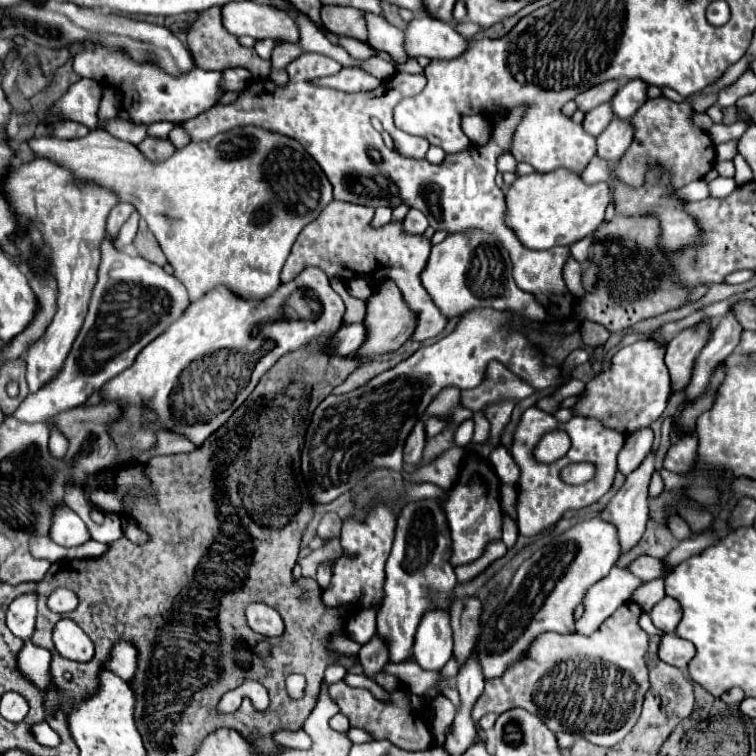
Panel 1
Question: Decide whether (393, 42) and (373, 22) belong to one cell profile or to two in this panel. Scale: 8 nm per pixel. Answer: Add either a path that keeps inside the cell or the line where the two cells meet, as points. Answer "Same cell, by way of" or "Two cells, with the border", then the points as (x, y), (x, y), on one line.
Same cell, by way of (384, 32)

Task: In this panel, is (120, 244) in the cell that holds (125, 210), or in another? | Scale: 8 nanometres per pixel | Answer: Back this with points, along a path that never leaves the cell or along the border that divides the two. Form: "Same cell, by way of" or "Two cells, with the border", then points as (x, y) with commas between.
Two cells, with the border (113, 240), (118, 236), (119, 230), (123, 227), (123, 224), (134, 213), (137, 212)

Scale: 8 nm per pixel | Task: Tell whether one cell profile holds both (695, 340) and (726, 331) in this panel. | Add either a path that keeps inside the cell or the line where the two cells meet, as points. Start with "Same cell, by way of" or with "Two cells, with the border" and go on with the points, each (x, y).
Two cells, with the border (684, 391), (689, 382), (691, 382), (697, 356), (708, 342), (709, 332)

